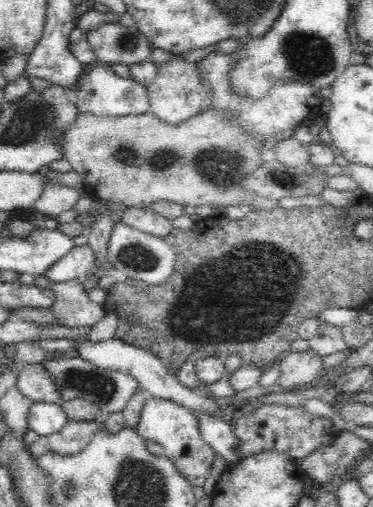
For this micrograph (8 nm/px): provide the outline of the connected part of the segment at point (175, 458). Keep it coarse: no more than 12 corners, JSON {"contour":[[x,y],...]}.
{"contour":[[148,396],[136,430],[192,486],[215,451],[187,407]]}

